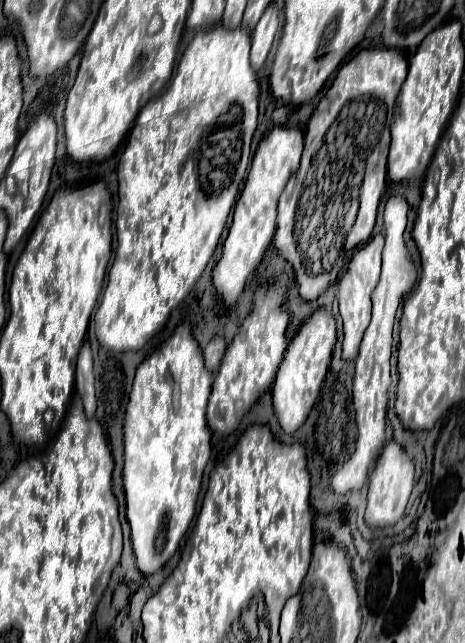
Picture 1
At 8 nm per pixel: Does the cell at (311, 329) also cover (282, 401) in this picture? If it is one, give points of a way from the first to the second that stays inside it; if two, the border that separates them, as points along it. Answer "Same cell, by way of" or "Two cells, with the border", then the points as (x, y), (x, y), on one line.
Same cell, by way of (303, 336), (287, 382)

